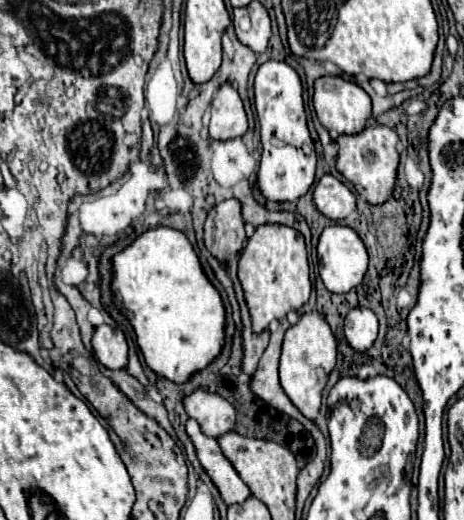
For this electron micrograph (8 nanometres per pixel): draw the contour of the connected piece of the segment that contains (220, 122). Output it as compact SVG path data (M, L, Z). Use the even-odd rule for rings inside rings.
M223 83L211 103L209 137L217 141L227 141L241 137L247 131L247 115L239 93L233 85Z

